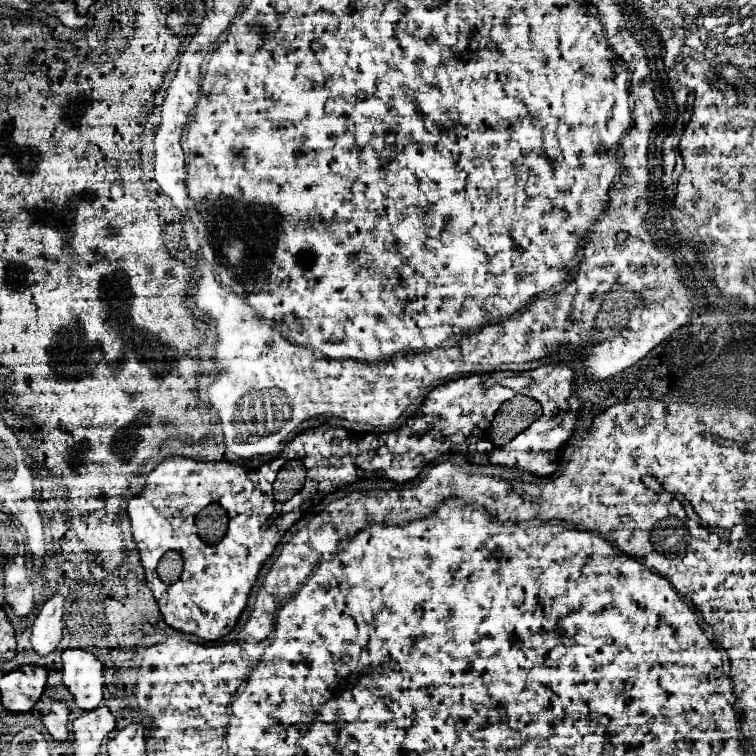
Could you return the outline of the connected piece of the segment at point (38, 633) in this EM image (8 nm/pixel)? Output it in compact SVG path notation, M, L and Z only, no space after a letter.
M53 595L41 607L33 627L31 645L39 655L49 655L57 649L63 633L63 595Z

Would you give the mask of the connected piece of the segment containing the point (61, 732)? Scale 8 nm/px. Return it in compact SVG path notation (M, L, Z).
M63 701L53 703L51 711L43 717L43 725L47 727L49 735L55 741L67 741L69 739L69 707Z

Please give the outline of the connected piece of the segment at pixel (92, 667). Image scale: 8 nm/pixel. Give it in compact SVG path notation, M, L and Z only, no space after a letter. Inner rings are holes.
M65 649L63 655L63 685L73 695L83 711L99 707L103 699L103 665L85 649Z

